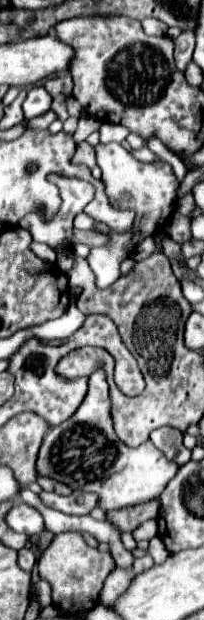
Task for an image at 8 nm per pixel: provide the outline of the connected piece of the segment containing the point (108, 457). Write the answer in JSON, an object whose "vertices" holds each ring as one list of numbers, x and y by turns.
{"vertices":[[102,368,94,370,88,378,88,394,76,414,44,436,36,466,38,474,64,482,72,490,96,492,100,496,100,508,108,512,158,500,168,480,178,472,178,466,168,462,150,440,138,448,128,448,116,440,110,416,108,382]]}

